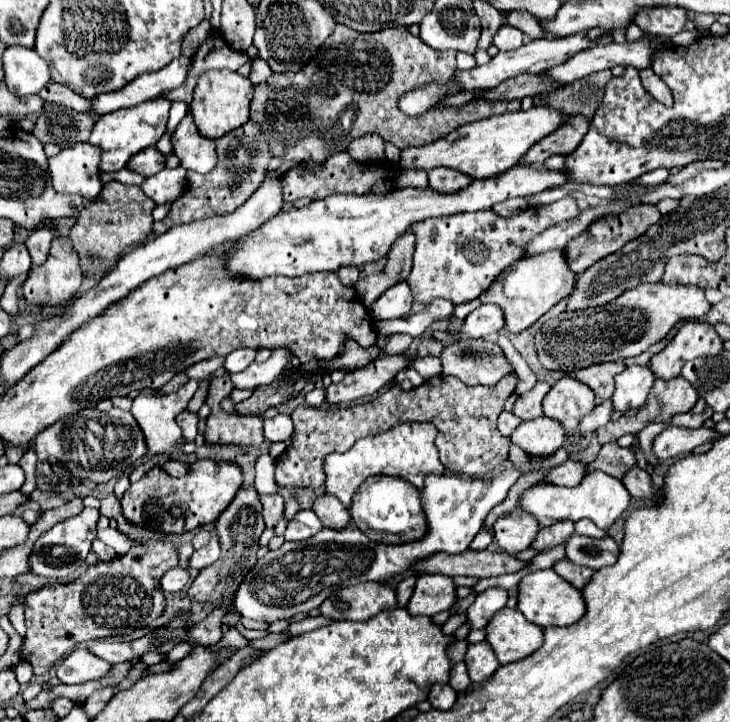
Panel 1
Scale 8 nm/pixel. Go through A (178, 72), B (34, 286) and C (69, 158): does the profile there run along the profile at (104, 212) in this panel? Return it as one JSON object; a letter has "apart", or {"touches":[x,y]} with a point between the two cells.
{"A":"apart","B":{"touches":[77,255]},"C":{"touches":[96,197]}}

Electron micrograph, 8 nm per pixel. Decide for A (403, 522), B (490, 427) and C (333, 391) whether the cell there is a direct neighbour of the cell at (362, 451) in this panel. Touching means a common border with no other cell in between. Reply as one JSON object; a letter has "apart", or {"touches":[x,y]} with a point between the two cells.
{"A":{"touches":[388,476]},"B":{"touches":[385,432]},"C":"apart"}

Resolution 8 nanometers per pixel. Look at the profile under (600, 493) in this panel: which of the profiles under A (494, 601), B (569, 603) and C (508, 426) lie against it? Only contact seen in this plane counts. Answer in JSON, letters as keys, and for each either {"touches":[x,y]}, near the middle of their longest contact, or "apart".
{"A":"apart","B":"apart","C":"apart"}

